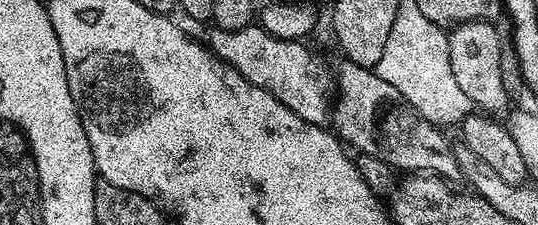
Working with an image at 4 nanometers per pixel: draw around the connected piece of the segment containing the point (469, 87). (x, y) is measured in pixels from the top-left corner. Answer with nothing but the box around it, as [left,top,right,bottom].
[449,20,509,114]

